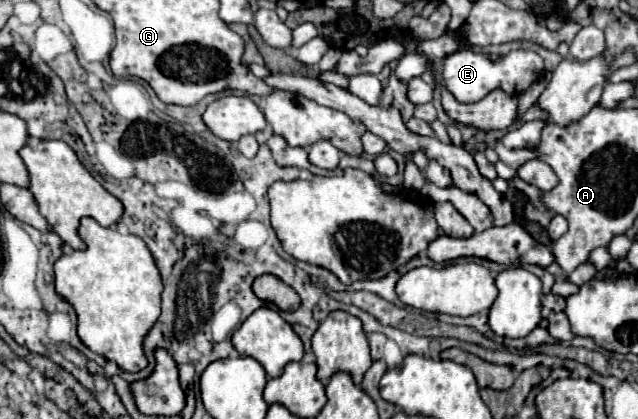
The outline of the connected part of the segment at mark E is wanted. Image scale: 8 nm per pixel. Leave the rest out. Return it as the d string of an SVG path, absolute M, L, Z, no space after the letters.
M460 50L450 54L444 60L444 86L454 94L454 98L462 104L472 104L476 100L482 100L488 92L500 88L508 94L520 94L526 88L530 88L530 84L534 84L544 72L544 62L542 58L532 52L532 50L514 50L506 56L500 58L500 62L490 62L486 56L470 52L470 50Z

